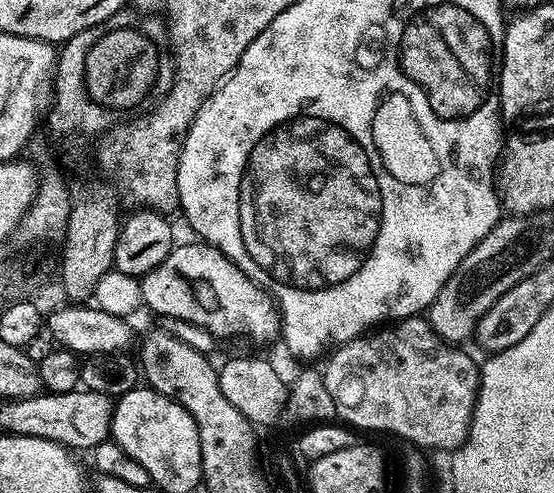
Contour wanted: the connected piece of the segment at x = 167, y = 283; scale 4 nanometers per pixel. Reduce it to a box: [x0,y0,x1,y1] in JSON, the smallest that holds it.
[140,242,281,340]

